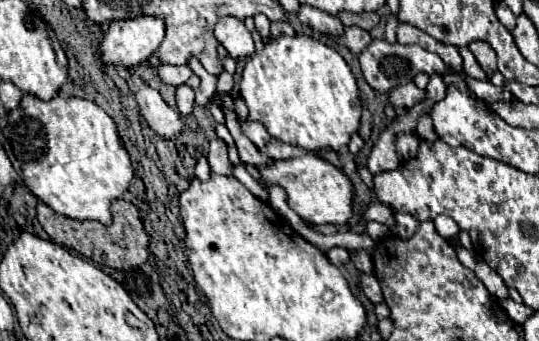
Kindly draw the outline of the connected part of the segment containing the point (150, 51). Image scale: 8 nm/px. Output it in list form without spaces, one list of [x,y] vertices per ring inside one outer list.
[[[163,18],[115,20],[105,34],[99,52],[103,62],[133,68],[147,62],[161,46],[165,34]]]

